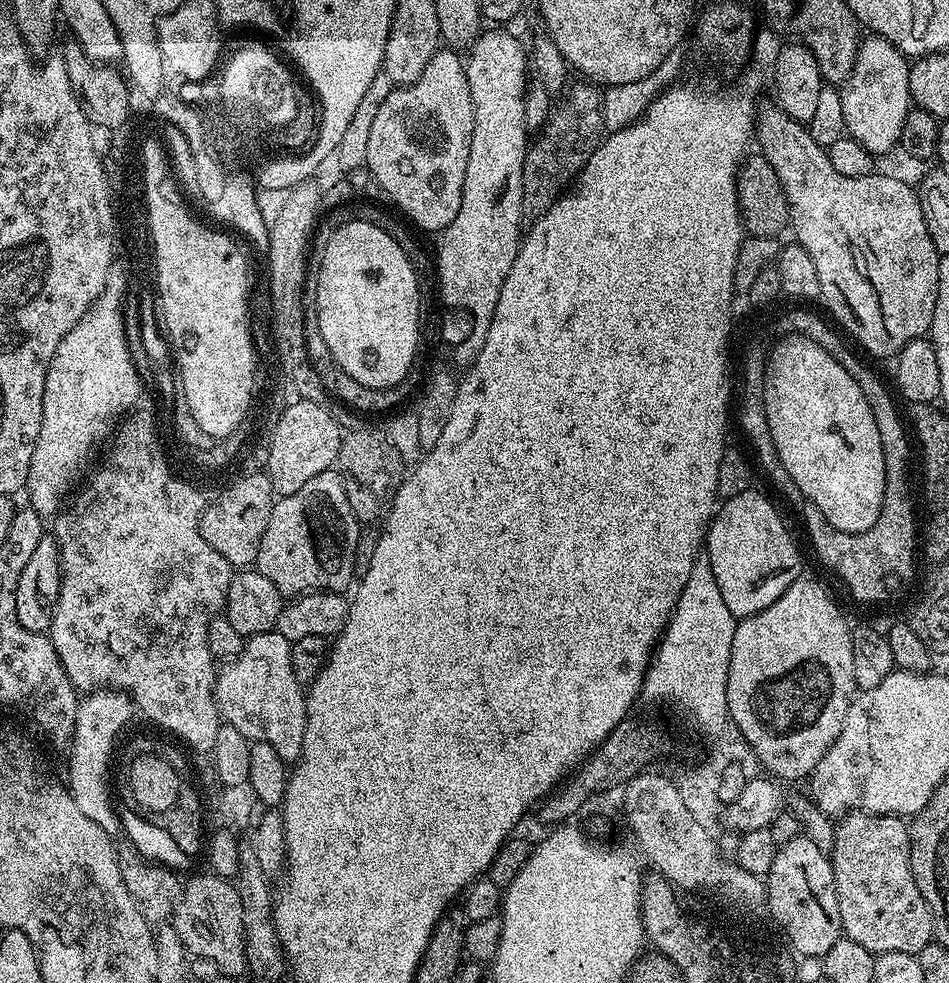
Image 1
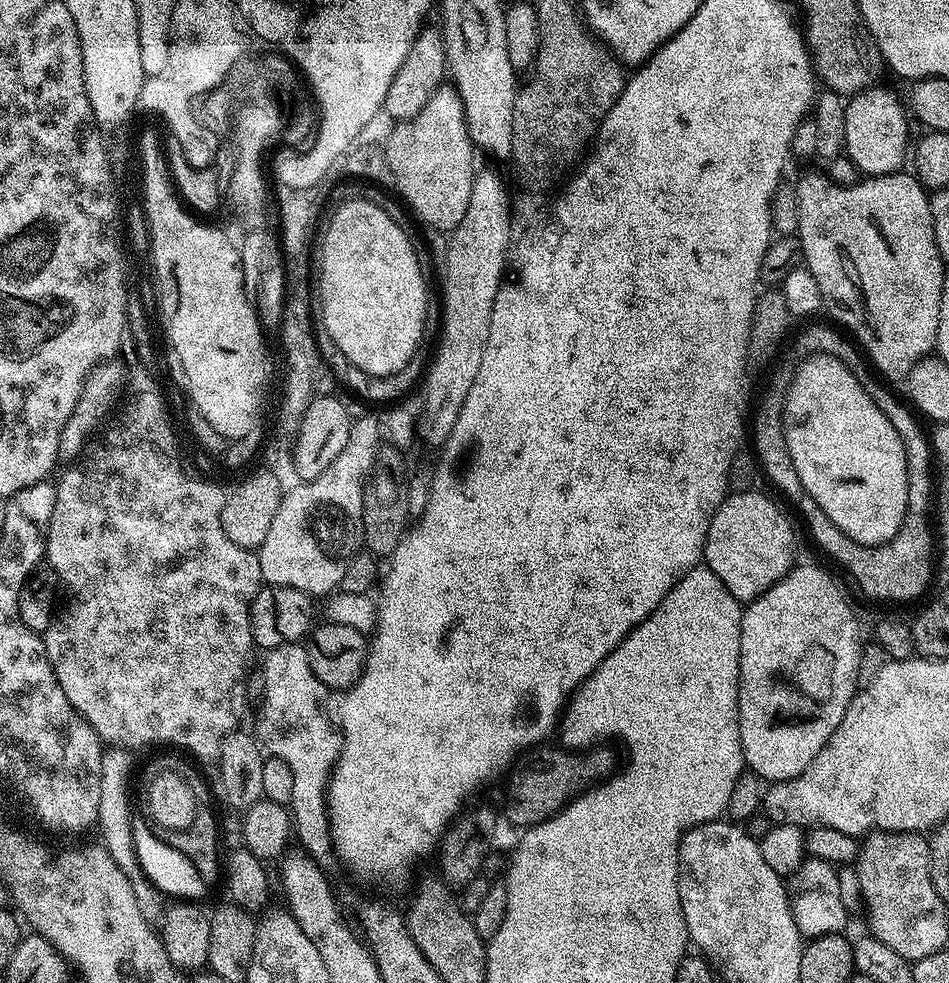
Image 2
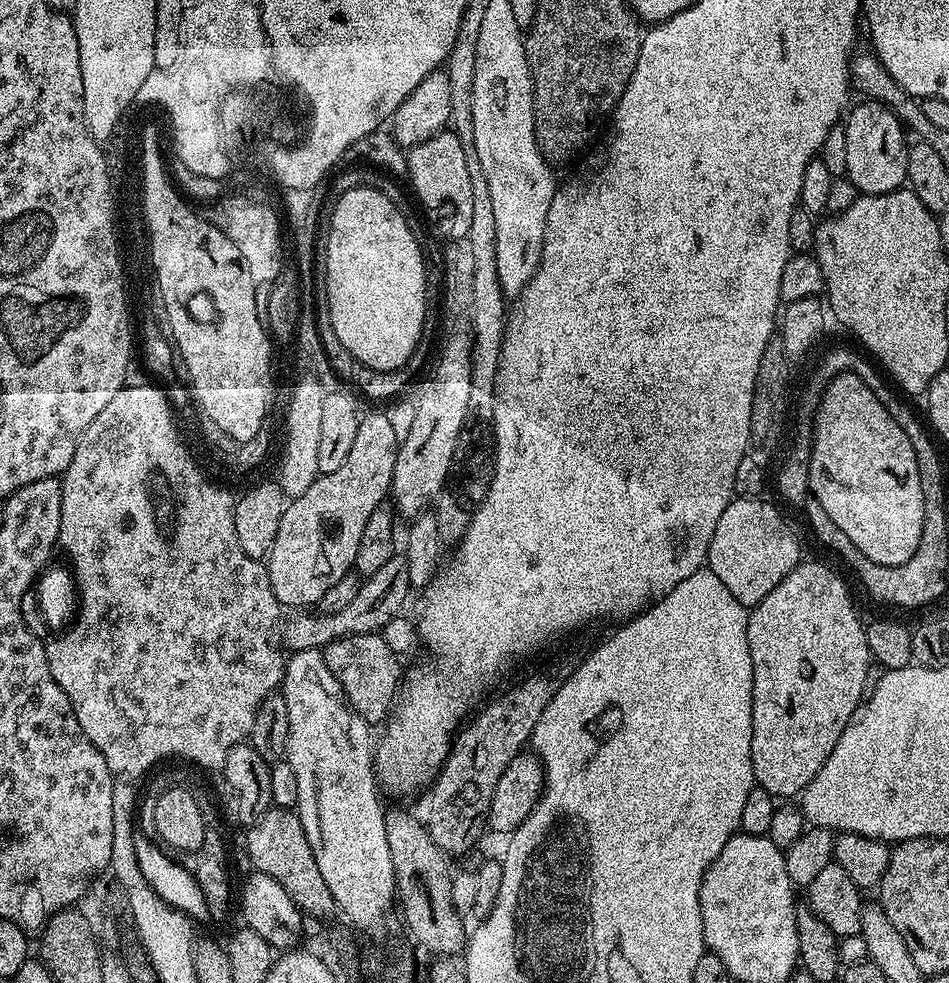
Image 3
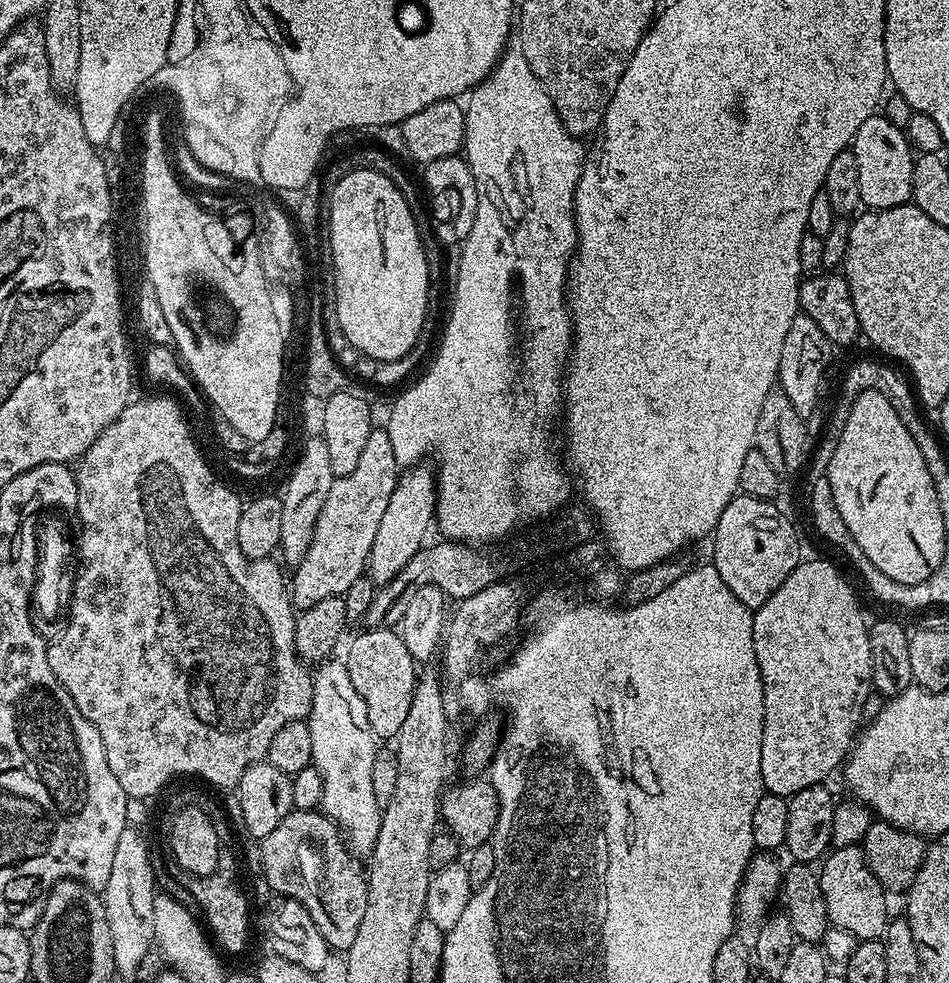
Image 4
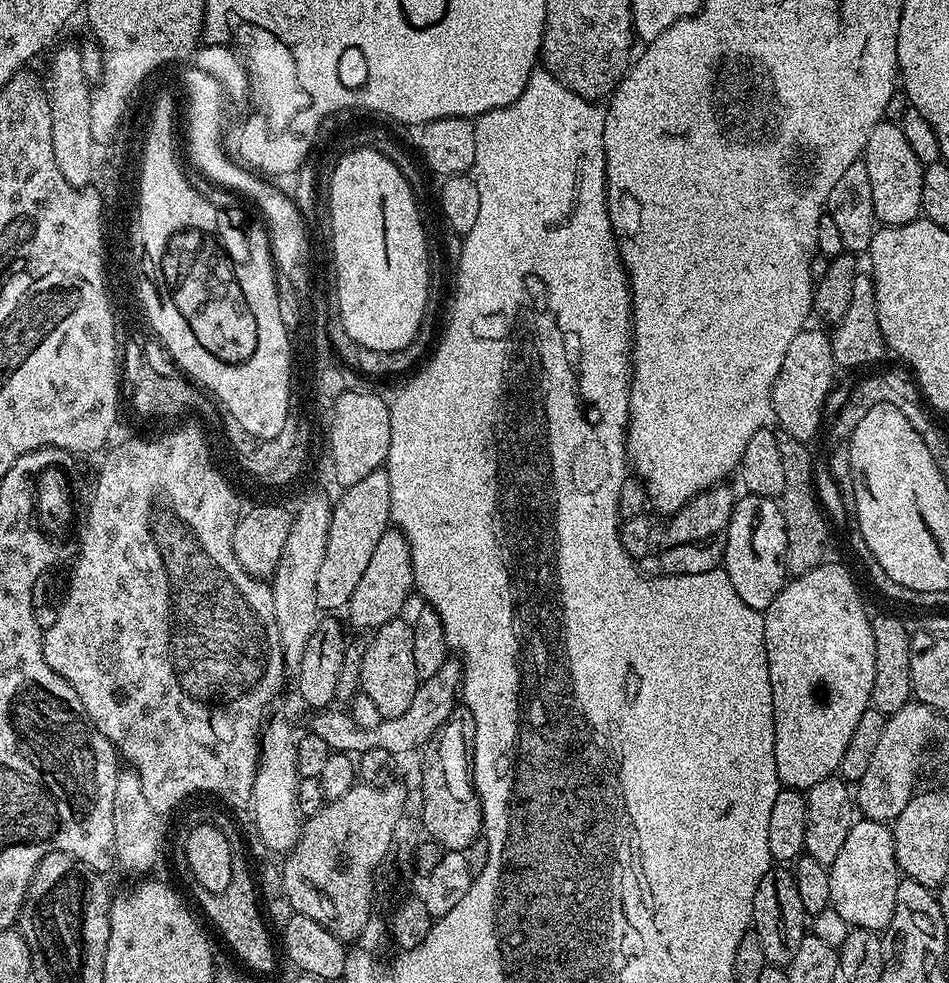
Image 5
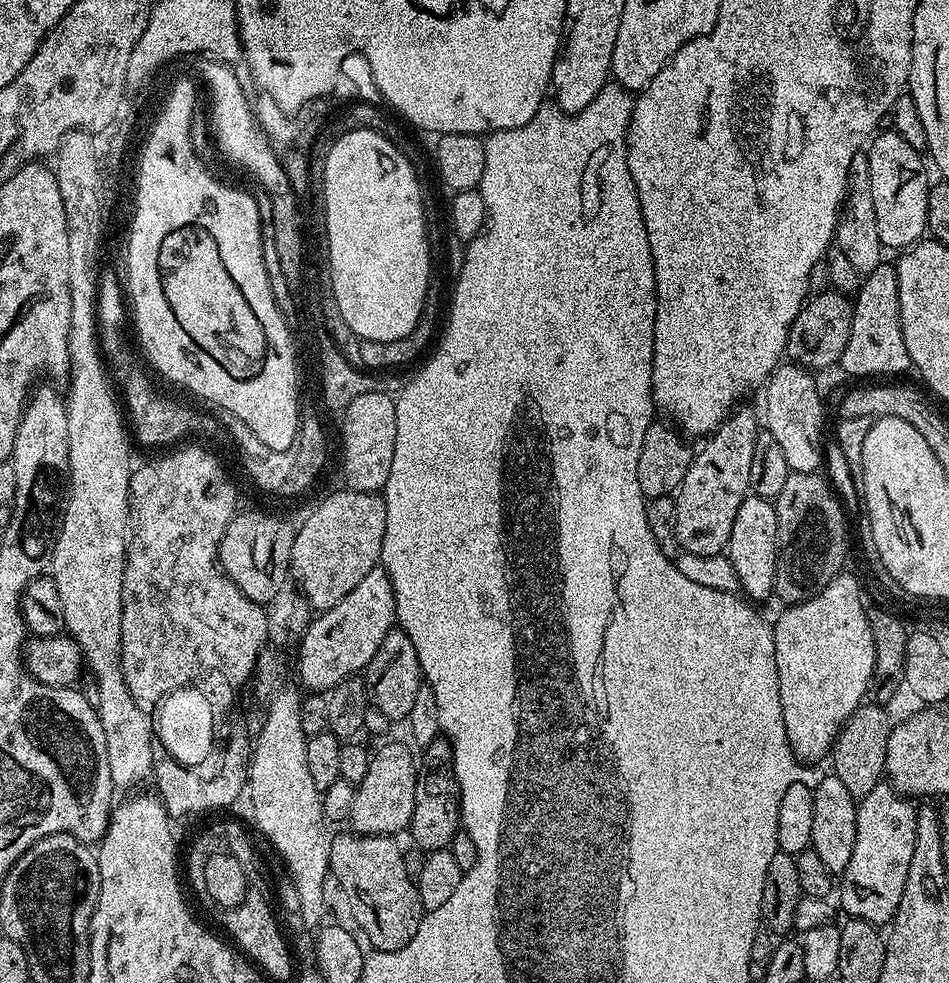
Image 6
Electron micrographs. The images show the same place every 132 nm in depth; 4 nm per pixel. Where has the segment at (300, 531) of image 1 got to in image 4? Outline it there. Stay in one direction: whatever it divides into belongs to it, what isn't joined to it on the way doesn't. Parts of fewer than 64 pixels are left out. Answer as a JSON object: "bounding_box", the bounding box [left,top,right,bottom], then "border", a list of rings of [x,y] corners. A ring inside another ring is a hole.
{"bounding_box":[290,427,398,610],"border":[[[373,427],[370,438],[366,438],[366,446],[358,458],[358,466],[350,470],[348,476],[335,477],[330,486],[330,494],[326,494],[326,502],[318,514],[318,522],[314,526],[314,534],[302,562],[295,565],[293,576],[290,576],[290,595],[297,609],[303,610],[314,606],[314,602],[322,602],[322,598],[343,596],[354,579],[365,575],[370,546],[374,546],[374,537],[382,522],[382,514],[386,514],[386,502],[390,502],[390,494],[394,494],[394,486],[398,479],[396,462],[396,444],[390,442],[387,427]]]}

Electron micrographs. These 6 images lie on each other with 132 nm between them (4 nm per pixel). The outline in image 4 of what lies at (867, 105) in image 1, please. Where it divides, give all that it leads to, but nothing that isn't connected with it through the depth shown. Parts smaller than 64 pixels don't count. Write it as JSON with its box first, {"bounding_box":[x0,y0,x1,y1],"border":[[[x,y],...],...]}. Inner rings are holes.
{"bounding_box":[850,114,914,209],"border":[[[883,114],[871,116],[866,118],[866,122],[862,122],[862,126],[858,126],[858,134],[852,139],[850,150],[854,154],[854,162],[858,162],[858,190],[860,203],[865,209],[893,208],[911,201],[914,149],[908,143],[905,129],[894,126]]]}

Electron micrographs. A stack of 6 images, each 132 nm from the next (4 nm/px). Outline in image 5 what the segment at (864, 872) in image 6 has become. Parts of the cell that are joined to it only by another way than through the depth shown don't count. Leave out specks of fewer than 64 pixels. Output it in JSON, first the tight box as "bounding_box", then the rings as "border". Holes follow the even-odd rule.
{"bounding_box":[828,819,902,933],"border":[[[857,819],[838,858],[828,868],[830,878],[830,907],[852,928],[865,928],[883,933],[894,918],[894,902],[898,898],[898,886],[902,879],[900,867],[894,858],[894,838],[888,824],[873,820]]]}

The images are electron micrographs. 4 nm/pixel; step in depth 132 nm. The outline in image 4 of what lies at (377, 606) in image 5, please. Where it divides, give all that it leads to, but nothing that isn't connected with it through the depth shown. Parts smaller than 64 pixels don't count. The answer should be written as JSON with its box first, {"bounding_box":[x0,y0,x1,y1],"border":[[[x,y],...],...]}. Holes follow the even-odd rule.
{"bounding_box":[366,462,436,586],"border":[[[421,462],[401,471],[394,494],[390,494],[390,502],[386,502],[386,514],[382,514],[366,565],[367,575],[376,586],[389,584],[398,570],[402,570],[402,566],[406,566],[406,562],[410,562],[410,558],[414,558],[414,554],[418,554],[429,539],[428,527],[433,527],[436,515],[436,473],[426,465]]]}

